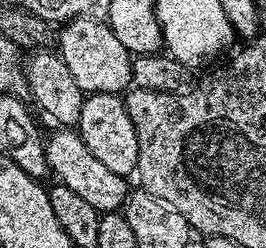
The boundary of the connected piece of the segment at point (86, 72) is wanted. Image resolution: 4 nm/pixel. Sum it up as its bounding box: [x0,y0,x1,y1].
[58,19,133,93]

